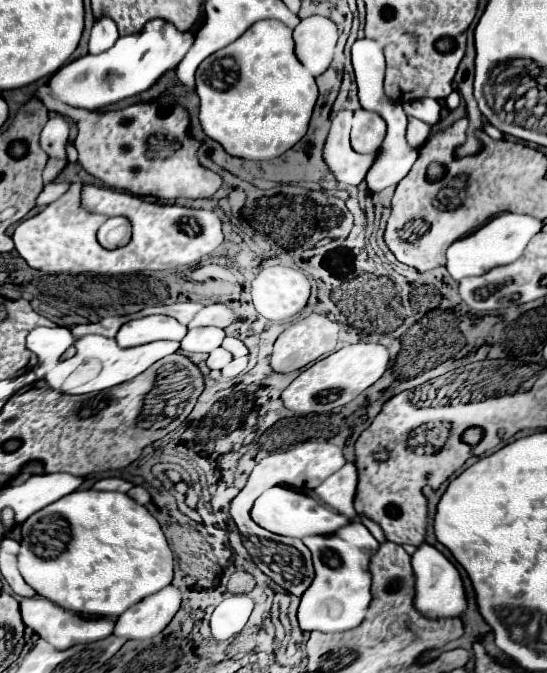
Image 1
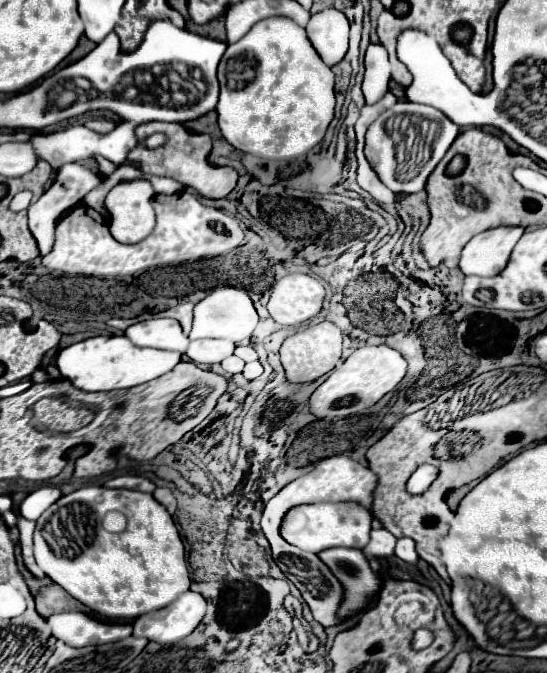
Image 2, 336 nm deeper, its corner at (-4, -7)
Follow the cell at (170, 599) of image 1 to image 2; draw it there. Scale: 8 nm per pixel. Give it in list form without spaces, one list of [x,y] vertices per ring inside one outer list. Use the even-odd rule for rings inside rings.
[[[188,590],[166,608],[134,620],[131,636],[148,638],[158,644],[176,644],[200,624],[204,612],[206,600],[200,594]]]

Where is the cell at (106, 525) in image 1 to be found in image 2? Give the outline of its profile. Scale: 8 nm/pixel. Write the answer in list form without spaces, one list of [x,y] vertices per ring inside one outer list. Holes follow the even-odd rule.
[[[84,486],[72,494],[62,496],[36,520],[34,558],[36,564],[54,584],[62,586],[72,598],[106,618],[136,620],[146,612],[168,606],[190,588],[184,544],[180,540],[172,516],[160,502],[152,498],[152,494],[144,494],[138,490],[110,490],[104,486]],[[110,510],[118,510],[126,516],[128,526],[124,532],[112,534],[102,528],[102,518]]]

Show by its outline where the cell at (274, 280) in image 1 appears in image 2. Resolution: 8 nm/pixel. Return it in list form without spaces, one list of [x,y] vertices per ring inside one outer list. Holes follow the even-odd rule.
[[[288,274],[270,292],[268,312],[282,326],[298,326],[316,316],[324,300],[324,286],[308,274]]]

